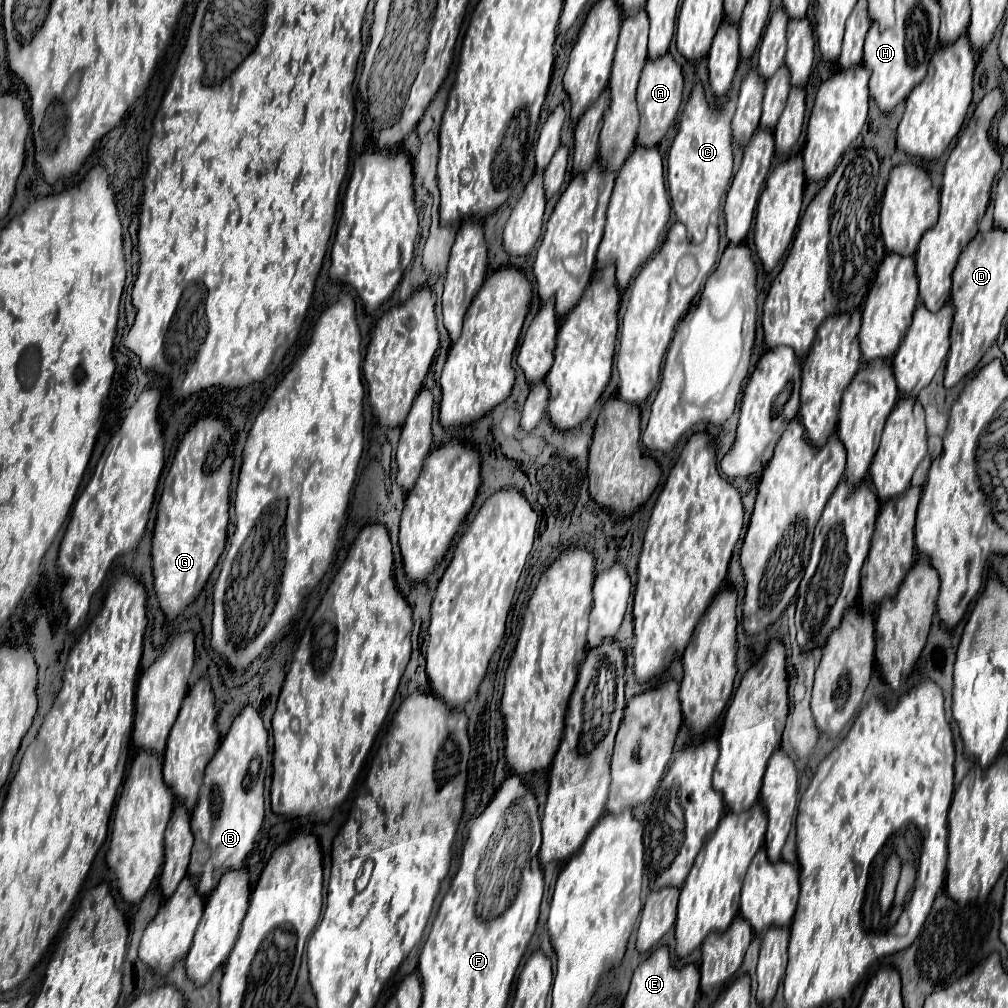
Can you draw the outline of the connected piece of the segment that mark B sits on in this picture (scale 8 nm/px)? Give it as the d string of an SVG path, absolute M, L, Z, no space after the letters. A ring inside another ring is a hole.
M245 706L233 720L219 750L205 770L203 788L191 816L191 830L195 844L191 852L189 872L199 876L197 890L207 896L219 882L221 874L231 868L241 868L255 844L255 836L263 824L263 780L269 764L267 730L255 708ZM251 762L257 762L253 776L249 776Z

